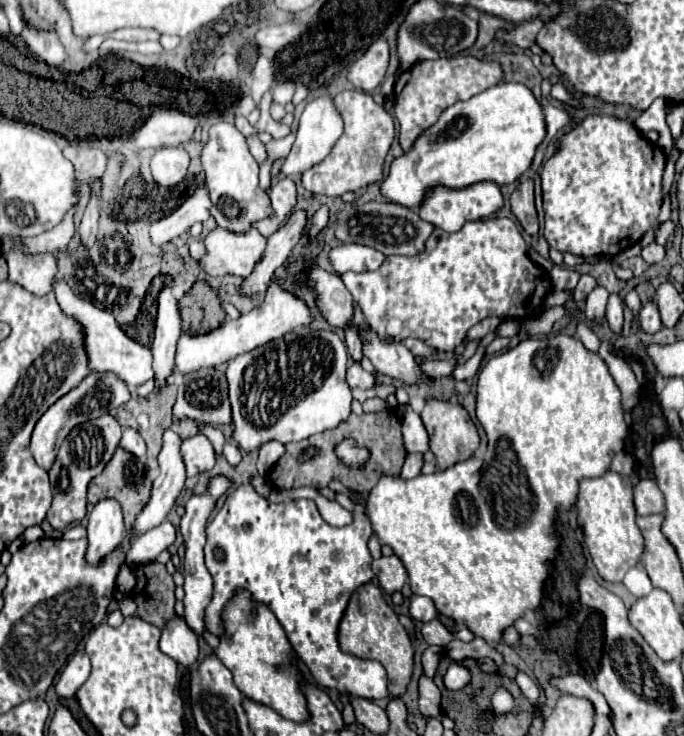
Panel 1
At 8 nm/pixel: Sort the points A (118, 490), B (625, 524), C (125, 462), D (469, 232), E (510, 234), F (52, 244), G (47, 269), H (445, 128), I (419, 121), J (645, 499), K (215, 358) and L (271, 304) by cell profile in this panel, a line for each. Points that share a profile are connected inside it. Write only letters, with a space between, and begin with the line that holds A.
A C
B
D E
F
G
H
I
J
K L

